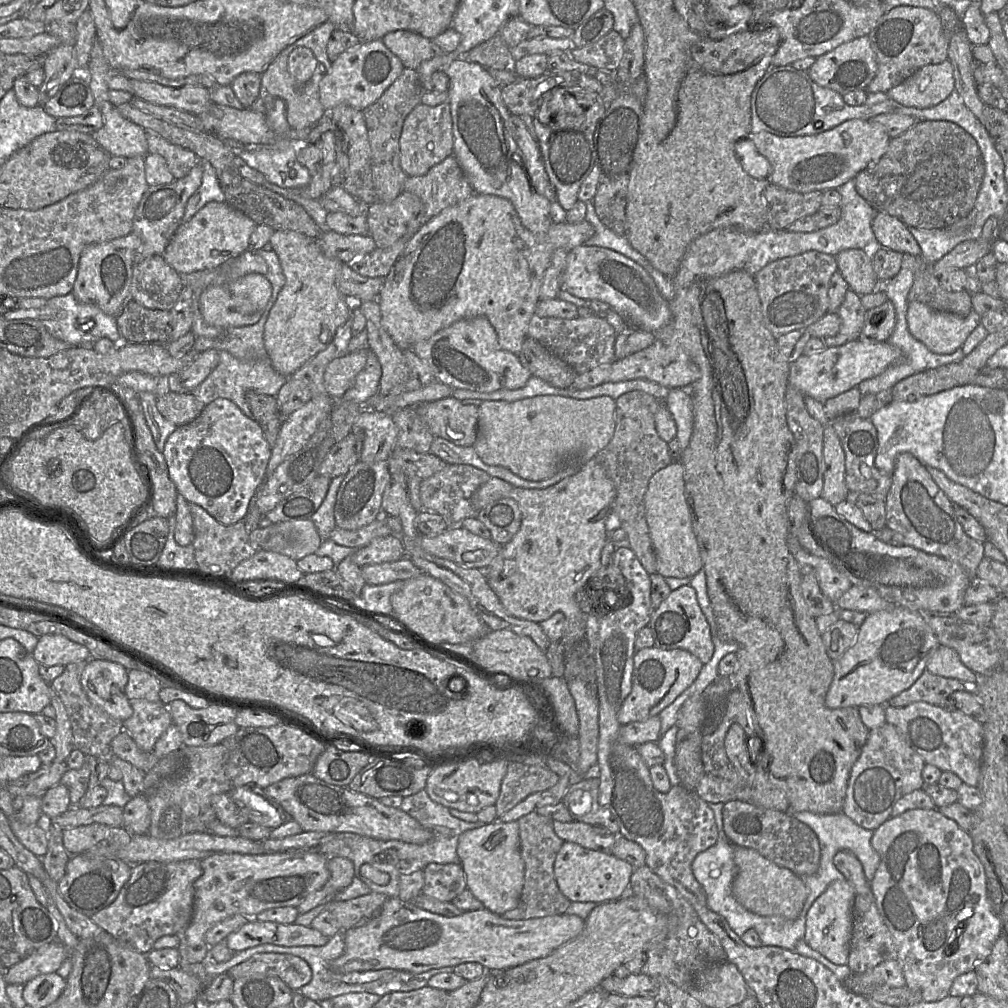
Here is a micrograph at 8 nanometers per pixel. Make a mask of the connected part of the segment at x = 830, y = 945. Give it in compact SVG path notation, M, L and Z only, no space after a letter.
M846 879L833 881L813 902L806 915L804 941L836 965L846 965L848 961L855 896L854 888Z

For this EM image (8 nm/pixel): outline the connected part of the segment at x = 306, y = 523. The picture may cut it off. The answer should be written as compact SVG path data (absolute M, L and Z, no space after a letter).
M311 519L274 524L277 524L277 533L262 544L262 550L286 555L298 561L307 555L315 554L322 544Z

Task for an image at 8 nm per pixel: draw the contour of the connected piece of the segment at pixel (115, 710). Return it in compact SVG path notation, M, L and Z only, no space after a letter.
M88 659L81 675L81 685L89 700L98 708L120 721L133 714L125 693L128 670L109 660Z

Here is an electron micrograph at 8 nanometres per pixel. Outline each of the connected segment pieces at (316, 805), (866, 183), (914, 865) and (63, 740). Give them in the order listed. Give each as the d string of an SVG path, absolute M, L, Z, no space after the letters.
M312 773L297 777L284 778L264 789L264 792L277 801L294 821L298 822L303 831L319 831L325 833L351 832L378 840L400 840L412 844L424 844L433 837L433 832L424 828L416 819L400 808L387 807L380 800L363 793L354 792L349 787L329 784Z
M922 120L890 140L882 157L855 176L855 187L876 211L886 212L908 227L942 229L966 218L974 209L985 163L976 140L959 125Z
M937 808L934 809L911 809L896 817L891 817L874 830L871 845L880 856L880 864L870 882L871 890L876 899L879 914L892 934L897 949L897 961L901 966L907 987L918 989L922 1000L926 1002L940 1001L947 997L952 983L959 975L973 971L976 964L986 959L995 941L1003 934L1002 920L991 905L987 892L987 879L983 864L973 850L973 841L970 833L960 828L957 823L945 817Z
M50 685L51 705L56 711L56 732L50 738L50 744L55 747L56 756L54 762L66 762L66 759L75 748L73 744L73 734L68 714L65 706Z

